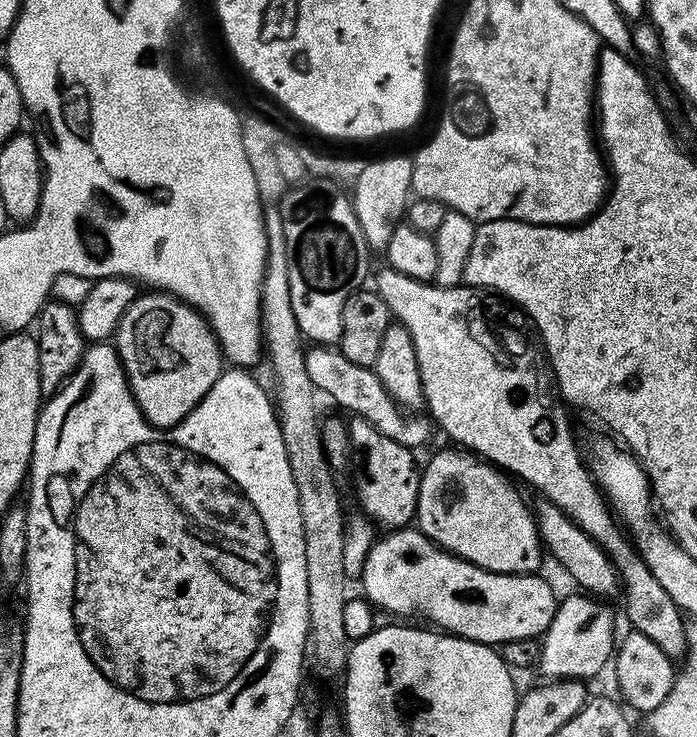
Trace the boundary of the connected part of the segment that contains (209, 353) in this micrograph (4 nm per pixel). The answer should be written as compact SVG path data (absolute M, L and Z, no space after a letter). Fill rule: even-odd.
M159 290L137 295L124 311L114 333L114 347L127 375L128 386L140 412L155 428L171 428L205 397L224 369L224 355L208 321L176 296Z

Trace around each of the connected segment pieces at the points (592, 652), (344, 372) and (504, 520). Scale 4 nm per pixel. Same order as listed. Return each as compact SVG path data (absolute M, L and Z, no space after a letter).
M588 594L568 596L559 601L548 631L542 636L538 669L542 677L552 680L581 680L596 676L604 667L609 667L614 656L612 635L616 632L616 620L607 608L607 603Z
M312 346L305 351L306 374L310 374L310 382L314 382L317 393L329 396L340 408L349 408L352 416L366 418L386 438L394 438L394 442L413 450L418 450L434 433L431 419L420 412L405 412L382 386L378 374L372 368L354 366L350 358L332 346Z
M456 446L447 447L423 465L415 514L418 529L440 548L484 570L506 574L535 573L540 568L542 543L537 524L528 524L528 520L535 517L518 492L518 486L506 472L475 453Z

